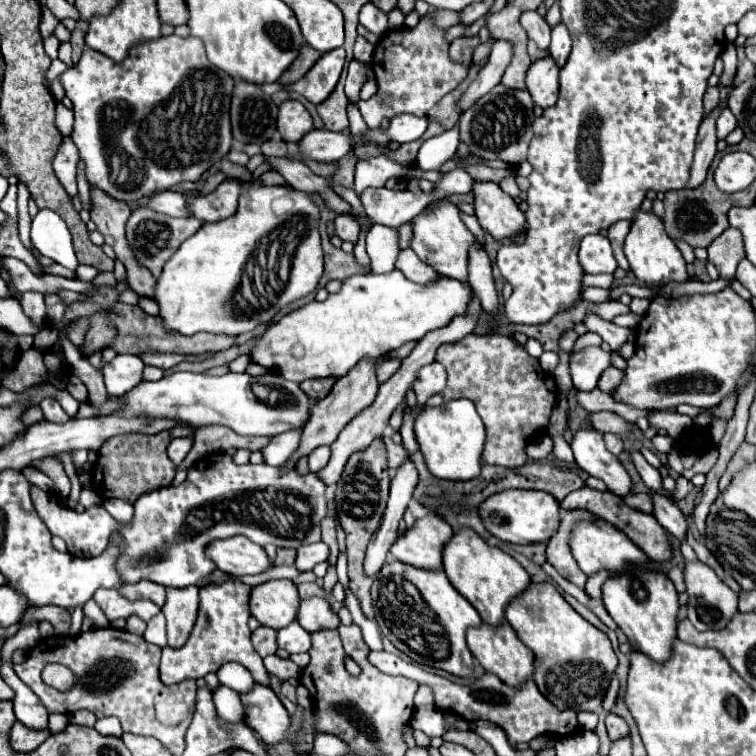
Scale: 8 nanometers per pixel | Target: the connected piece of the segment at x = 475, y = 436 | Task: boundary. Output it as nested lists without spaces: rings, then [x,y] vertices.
[[[455,399],[441,407],[425,407],[415,419],[415,435],[419,451],[425,457],[429,471],[439,479],[471,481],[481,475],[485,425],[469,399]]]

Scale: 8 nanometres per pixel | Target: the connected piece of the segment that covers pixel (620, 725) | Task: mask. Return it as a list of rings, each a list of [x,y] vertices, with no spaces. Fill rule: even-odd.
[[[609,711],[607,717],[605,717],[605,725],[607,725],[607,731],[609,731],[609,739],[615,741],[623,735],[629,733],[629,727],[627,727],[627,721],[623,721],[623,717],[619,717],[617,713]]]

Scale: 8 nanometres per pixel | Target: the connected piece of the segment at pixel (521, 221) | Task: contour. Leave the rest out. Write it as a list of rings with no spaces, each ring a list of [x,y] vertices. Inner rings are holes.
[[[495,183],[473,185],[475,193],[475,215],[481,227],[493,235],[493,239],[513,239],[521,237],[527,231],[525,213],[519,209],[513,197],[501,191]]]

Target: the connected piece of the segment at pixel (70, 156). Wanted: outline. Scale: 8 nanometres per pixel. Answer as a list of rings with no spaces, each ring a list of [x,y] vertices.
[[[65,137],[61,147],[59,147],[59,153],[55,155],[53,169],[55,169],[55,175],[59,177],[61,185],[67,189],[69,195],[77,193],[77,181],[75,181],[77,161],[79,161],[77,145],[71,141],[71,137]]]

